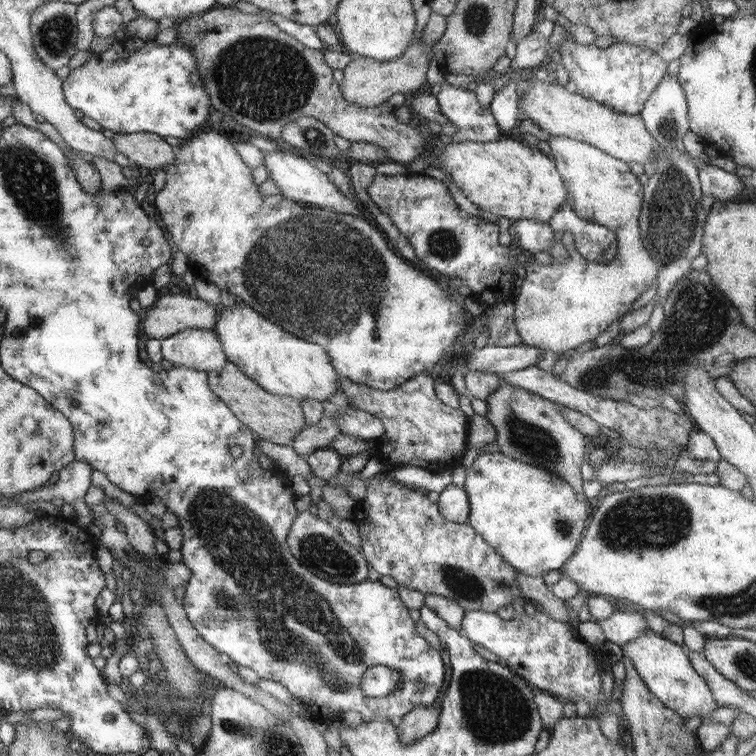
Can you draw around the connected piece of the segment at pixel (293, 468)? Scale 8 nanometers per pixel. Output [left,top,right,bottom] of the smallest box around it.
[256,439,314,481]

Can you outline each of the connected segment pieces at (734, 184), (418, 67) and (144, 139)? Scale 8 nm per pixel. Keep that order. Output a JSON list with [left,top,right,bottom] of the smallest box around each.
[[699,164,744,202],[339,12,446,108],[111,133,175,173]]

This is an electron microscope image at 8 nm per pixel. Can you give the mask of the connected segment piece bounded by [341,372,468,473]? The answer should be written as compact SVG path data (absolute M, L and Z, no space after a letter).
M421 373L404 382L404 385L394 390L375 390L348 379L341 379L344 395L352 399L354 407L364 412L369 412L379 418L385 426L384 434L378 438L377 446L372 450L384 460L386 466L416 466L432 473L440 473L446 470L454 471L460 467L462 454L466 450L466 426L468 418L463 410L452 409L443 400L439 399L438 392L435 391L434 379L427 373Z

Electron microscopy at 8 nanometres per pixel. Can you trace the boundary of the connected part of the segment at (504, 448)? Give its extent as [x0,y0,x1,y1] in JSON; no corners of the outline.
[485,381,586,498]

